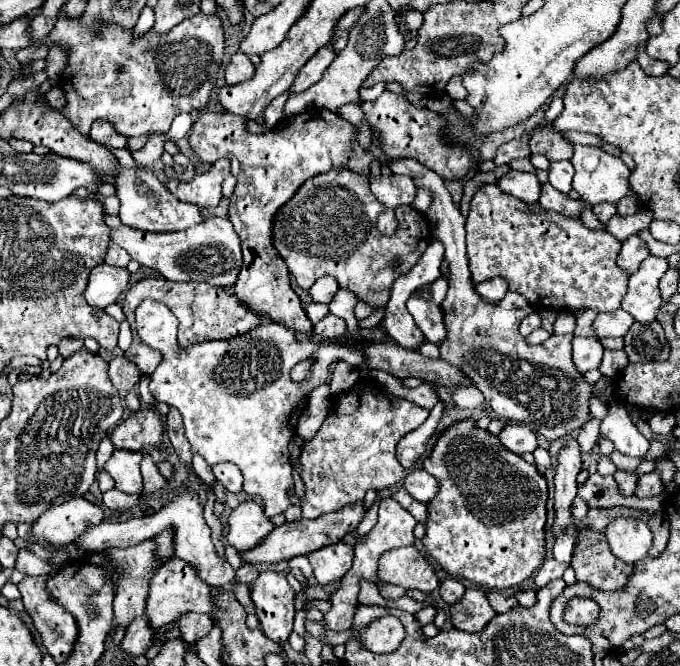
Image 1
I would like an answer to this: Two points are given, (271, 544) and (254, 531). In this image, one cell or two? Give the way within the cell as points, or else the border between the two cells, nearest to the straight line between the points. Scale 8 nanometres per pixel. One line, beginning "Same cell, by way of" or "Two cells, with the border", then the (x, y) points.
Two cells, with the border (239, 552), (250, 550), (250, 547), (257, 546), (276, 527)

